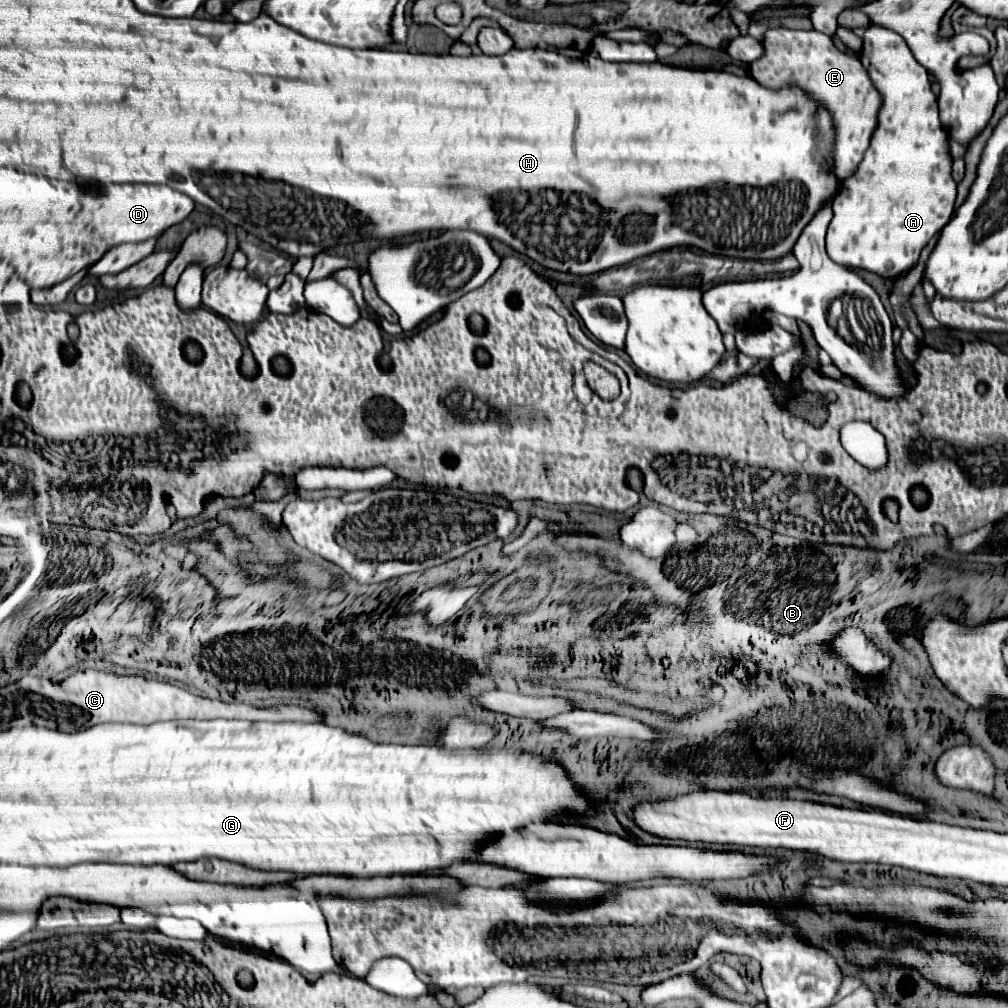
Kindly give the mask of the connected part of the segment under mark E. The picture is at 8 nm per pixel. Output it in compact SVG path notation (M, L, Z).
M776 28L766 32L764 56L750 64L750 76L770 90L798 86L816 104L826 106L834 122L834 174L840 180L854 174L866 146L870 144L870 134L874 132L880 106L880 94L874 90L858 54L842 54L830 36L816 30L804 32Z

